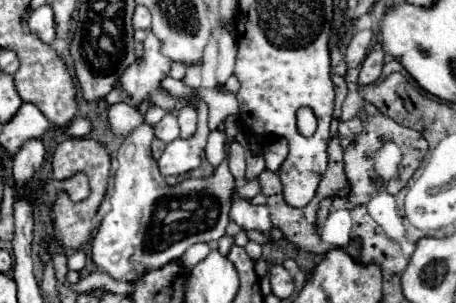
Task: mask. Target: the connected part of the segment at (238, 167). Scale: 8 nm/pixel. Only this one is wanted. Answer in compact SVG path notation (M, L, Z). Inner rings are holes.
M236 140L230 144L230 172L234 174L236 180L244 180L246 178L244 150L242 150L242 146Z

